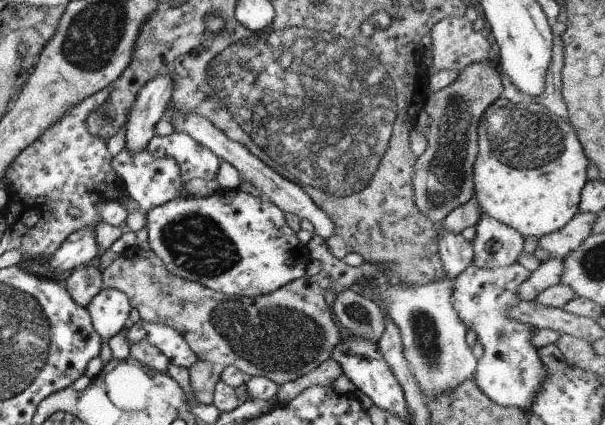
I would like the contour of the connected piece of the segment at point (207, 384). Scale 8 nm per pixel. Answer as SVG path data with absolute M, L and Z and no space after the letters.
M198 359L188 368L189 386L200 405L210 405L213 399L213 388L219 380L219 371L209 362Z

